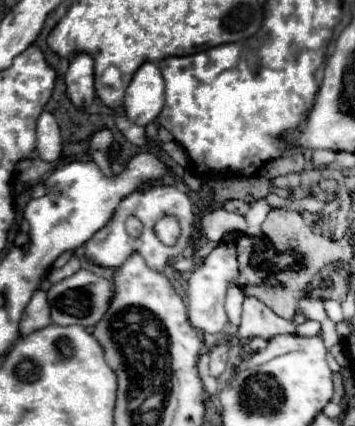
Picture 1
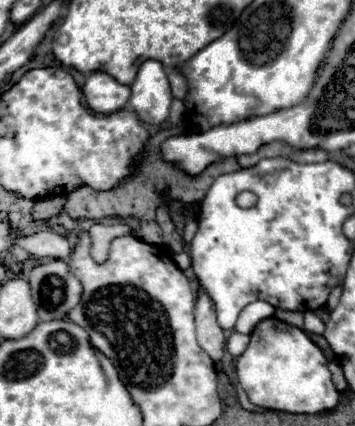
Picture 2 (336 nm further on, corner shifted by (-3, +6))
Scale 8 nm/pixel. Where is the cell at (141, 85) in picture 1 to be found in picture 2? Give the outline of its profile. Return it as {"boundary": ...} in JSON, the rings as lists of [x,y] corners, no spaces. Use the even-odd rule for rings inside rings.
{"boundary":[[[146,60],[140,64],[130,96],[130,108],[144,124],[160,124],[170,112],[170,84],[168,76],[158,60]]]}

